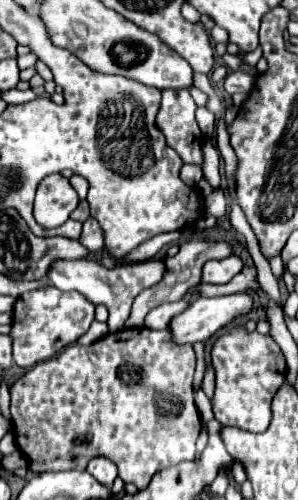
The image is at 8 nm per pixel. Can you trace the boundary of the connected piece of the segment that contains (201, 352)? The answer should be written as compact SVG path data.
M197 342L197 344L193 346L193 348L195 348L195 354L196 354L196 369L193 380L193 391L195 391L201 387L201 383L206 371L205 344L203 344L203 342Z

